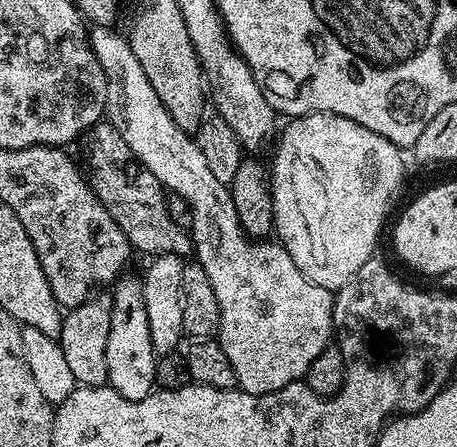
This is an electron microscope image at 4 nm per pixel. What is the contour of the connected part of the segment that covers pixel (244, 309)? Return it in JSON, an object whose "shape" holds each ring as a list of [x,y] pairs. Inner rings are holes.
{"shape":[[[95,24],[88,33],[90,47],[106,77],[107,120],[127,142],[135,160],[145,165],[148,173],[160,180],[171,196],[184,199],[190,208],[188,230],[192,236],[192,251],[204,273],[208,273],[216,301],[222,310],[216,339],[221,343],[224,353],[228,353],[228,361],[232,361],[237,386],[253,395],[267,395],[284,389],[284,385],[289,383],[305,380],[308,365],[312,365],[312,361],[316,361],[316,357],[320,357],[320,353],[331,346],[332,332],[335,330],[334,295],[328,289],[308,281],[308,277],[296,269],[296,261],[292,261],[281,243],[255,241],[247,236],[240,225],[240,217],[236,217],[236,205],[232,205],[229,186],[218,181],[209,169],[199,142],[172,121],[156,89],[145,76],[129,40],[114,29],[107,24]]]}

